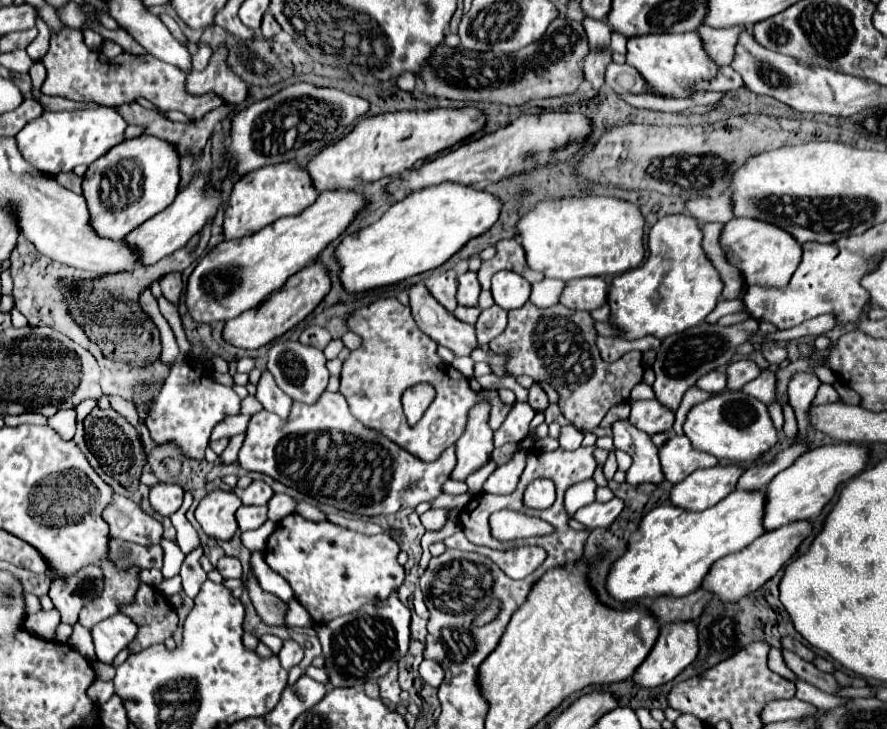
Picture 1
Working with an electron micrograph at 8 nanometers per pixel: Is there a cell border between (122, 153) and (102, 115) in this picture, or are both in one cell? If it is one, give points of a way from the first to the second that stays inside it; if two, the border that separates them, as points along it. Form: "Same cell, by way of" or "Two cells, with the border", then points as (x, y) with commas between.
Two cells, with the border (88, 167), (94, 164), (95, 160), (106, 155), (111, 148), (123, 143), (123, 140), (126, 139)

